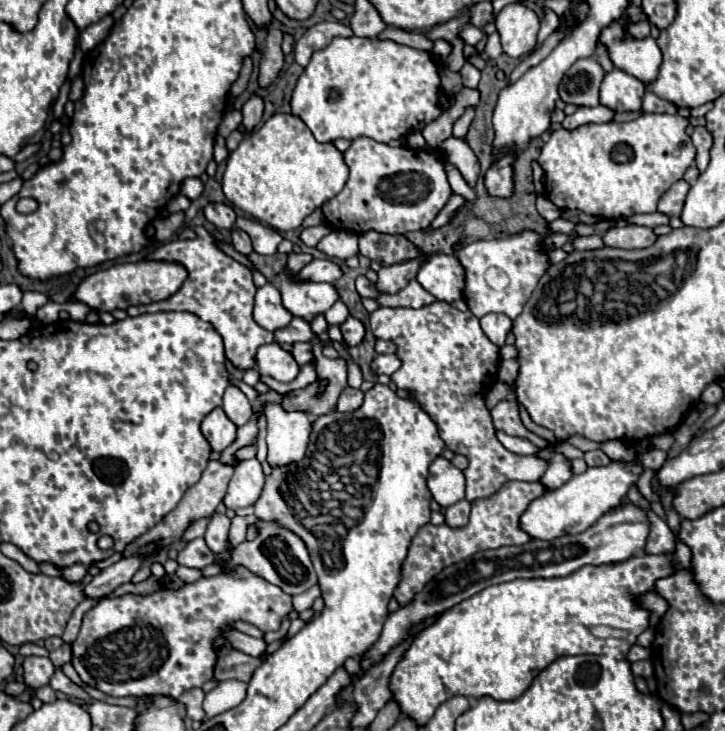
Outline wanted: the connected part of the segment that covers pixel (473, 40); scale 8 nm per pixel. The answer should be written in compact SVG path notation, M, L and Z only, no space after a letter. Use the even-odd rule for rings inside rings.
M465 25L461 31L459 31L459 39L467 45L477 45L481 39L483 39L483 29L475 27L475 25Z

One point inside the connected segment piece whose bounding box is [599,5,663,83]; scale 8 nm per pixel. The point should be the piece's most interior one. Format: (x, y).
(641, 58)

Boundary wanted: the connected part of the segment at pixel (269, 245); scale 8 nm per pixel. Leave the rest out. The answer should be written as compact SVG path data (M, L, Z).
M247 219L247 233L249 233L251 241L253 241L255 251L275 253L277 245L283 241L283 237L275 229L271 229L267 225L261 225L257 221L251 221L251 219Z

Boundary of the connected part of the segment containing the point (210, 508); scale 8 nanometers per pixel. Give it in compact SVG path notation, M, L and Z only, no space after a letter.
M209 461L209 465L205 467L201 479L199 479L193 487L189 487L189 489L185 491L185 495L183 495L183 499L179 501L179 505L177 505L171 513L167 513L161 523L157 523L157 525L151 527L147 533L143 533L141 537L137 537L133 543L127 545L125 557L135 555L141 545L147 545L147 543L151 543L151 541L157 541L159 547L165 547L165 545L177 541L177 539L183 535L183 531L189 527L189 523L197 521L197 519L201 519L201 517L205 517L205 515L211 515L211 513L215 511L215 507L223 501L225 491L227 491L227 483L229 483L231 475L233 475L233 467L223 465L223 463L219 463L219 461Z

